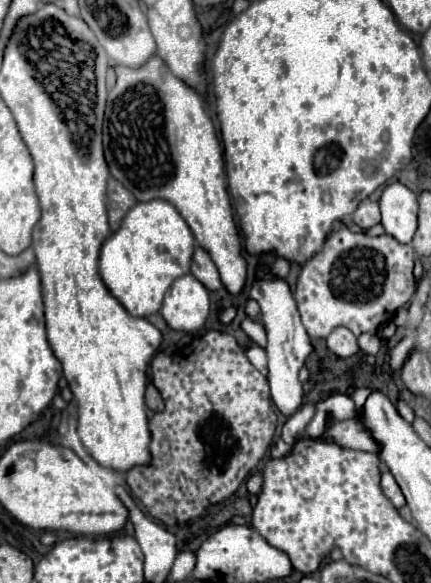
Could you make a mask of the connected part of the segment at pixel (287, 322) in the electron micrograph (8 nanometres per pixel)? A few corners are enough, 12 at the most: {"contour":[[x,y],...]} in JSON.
{"contour":[[260,271],[250,297],[268,335],[276,407],[302,405],[298,371],[314,351],[284,279]]}

